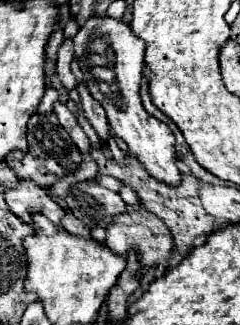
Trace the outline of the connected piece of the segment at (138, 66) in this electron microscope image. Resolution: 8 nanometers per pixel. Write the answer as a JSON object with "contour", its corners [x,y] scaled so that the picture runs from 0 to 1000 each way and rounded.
{"contour":[[[383,52],[317,102],[308,169],[325,175],[333,212],[350,225],[350,255],[367,262],[392,305],[408,305],[442,342],[467,409],[508,428],[542,471],[600,508],[600,520],[667,563],[708,575],[758,557],[758,532],[733,508],[742,477],[725,458],[725,415],[675,378],[625,360],[583,311],[583,249],[600,212],[600,132],[542,95],[542,83],[467,52]]]}

